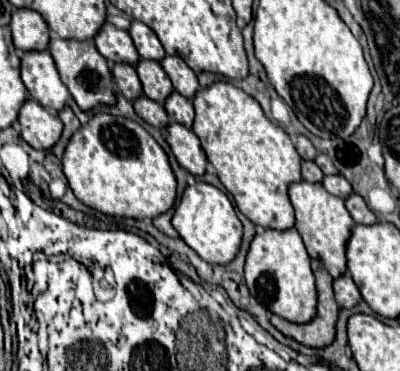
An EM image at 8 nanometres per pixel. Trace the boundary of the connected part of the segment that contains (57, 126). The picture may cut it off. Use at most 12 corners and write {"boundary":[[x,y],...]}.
{"boundary":[[34,99],[18,121],[34,149],[58,143],[64,123]]}

